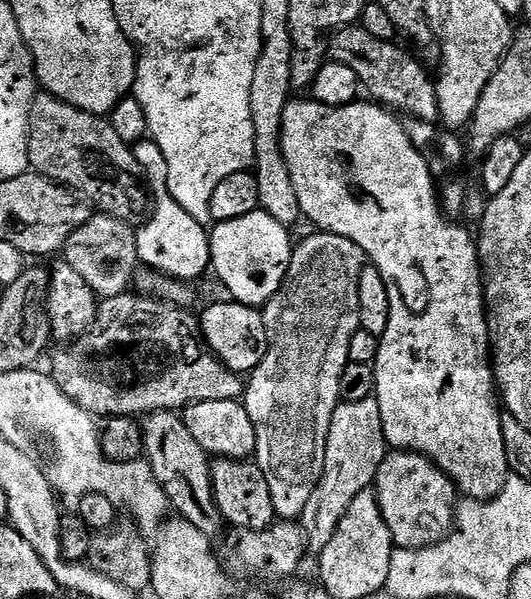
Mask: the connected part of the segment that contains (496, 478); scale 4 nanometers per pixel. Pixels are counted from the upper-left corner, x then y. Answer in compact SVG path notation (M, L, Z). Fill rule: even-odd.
M292 100L287 103L285 108L285 116L283 117L283 155L287 161L287 167L289 168L289 176L293 180L293 192L297 192L297 204L301 204L301 212L303 218L306 221L311 221L316 231L324 234L336 234L337 236L345 236L349 240L353 240L353 244L357 244L362 248L366 261L377 268L377 272L381 272L381 280L385 280L385 288L389 288L389 324L385 328L382 338L379 339L379 351L374 360L375 368L375 392L374 397L377 400L377 404L381 408L381 424L383 425L383 431L385 432L385 440L388 447L397 450L411 450L415 454L425 456L433 464L437 464L437 468L441 468L447 474L448 478L451 478L455 482L456 491L464 499L474 500L477 502L488 502L489 499L495 498L505 488L509 477L509 467L507 465L507 457L505 456L505 436L503 435L503 429L501 428L501 420L503 414L501 413L500 403L497 401L497 383L495 380L495 372L493 369L493 355L491 352L491 336L487 332L487 308L485 305L485 299L483 297L483 275L481 273L481 267L479 265L479 251L477 249L476 239L463 226L458 226L458 221L452 220L445 213L442 205L440 195L437 193L437 186L435 190L435 181L437 181L436 175L431 171L431 165L426 162L421 152L417 152L417 148L413 144L413 140L409 140L407 135L407 127L390 109L384 108L382 105L376 104L374 101L356 100L349 103L347 106L341 107L329 107L323 106L321 103L314 100L308 100L308 102L298 102L298 100Z

